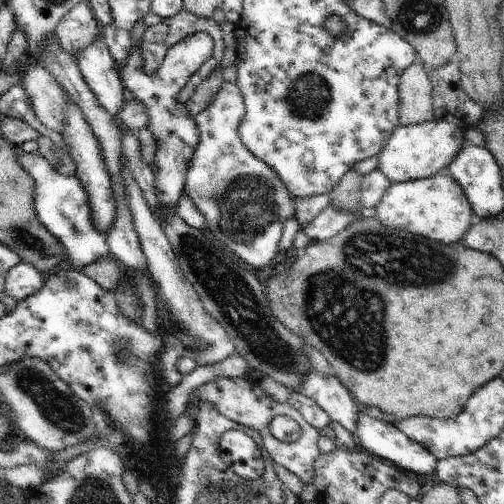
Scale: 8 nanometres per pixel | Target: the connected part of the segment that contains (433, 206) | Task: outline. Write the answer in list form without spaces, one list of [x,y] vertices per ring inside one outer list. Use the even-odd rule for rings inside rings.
[[[448,174],[394,183],[375,207],[375,217],[385,226],[402,229],[445,245],[453,245],[468,232],[475,216],[462,187]]]

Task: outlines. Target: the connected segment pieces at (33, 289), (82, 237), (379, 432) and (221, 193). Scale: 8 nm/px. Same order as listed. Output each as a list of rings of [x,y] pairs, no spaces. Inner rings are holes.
[[[21,260],[6,273],[3,291],[21,301],[36,294],[42,288],[44,280],[41,272]]]
[[[21,152],[17,159],[23,169],[34,179],[33,203],[38,220],[61,241],[67,254],[67,262],[80,270],[101,256],[106,257],[110,254],[106,235],[97,231],[93,226],[89,194],[84,190],[78,177],[67,177],[60,174],[37,152]]]
[[[361,407],[361,417],[358,421],[358,430],[356,432],[356,441],[358,447],[376,455],[378,458],[387,461],[390,464],[402,469],[403,471],[410,471],[417,474],[418,480],[424,481],[427,485],[436,481],[436,472],[438,459],[426,450],[422,444],[412,440],[409,436],[406,436],[401,430],[398,430],[396,425],[393,425],[390,421],[372,418]]]
[[[224,81],[210,106],[195,116],[199,128],[199,141],[189,162],[187,179],[183,188],[185,195],[194,201],[200,214],[206,220],[206,231],[219,245],[248,268],[264,268],[274,260],[279,251],[284,225],[295,218],[296,200],[280,180],[280,177],[263,160],[254,156],[240,140],[238,127],[246,114],[242,93],[236,83]]]

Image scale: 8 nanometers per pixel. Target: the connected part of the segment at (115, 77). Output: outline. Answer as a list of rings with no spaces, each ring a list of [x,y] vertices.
[[[102,35],[76,59],[76,64],[99,105],[116,119],[125,103],[122,95],[125,86],[115,63]]]

